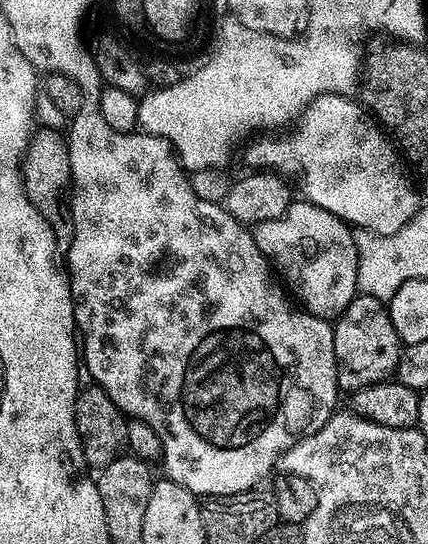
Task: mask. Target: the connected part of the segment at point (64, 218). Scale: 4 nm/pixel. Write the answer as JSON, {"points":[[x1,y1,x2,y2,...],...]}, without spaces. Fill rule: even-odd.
{"points":[[36,128,27,142,22,154,21,180,27,197,41,211,41,219,49,223,55,236,55,248,66,251,73,239,73,215,69,204,69,190,71,187,71,168,69,167,69,151,67,138,55,129],[24,156,24,157,23,157]]}

